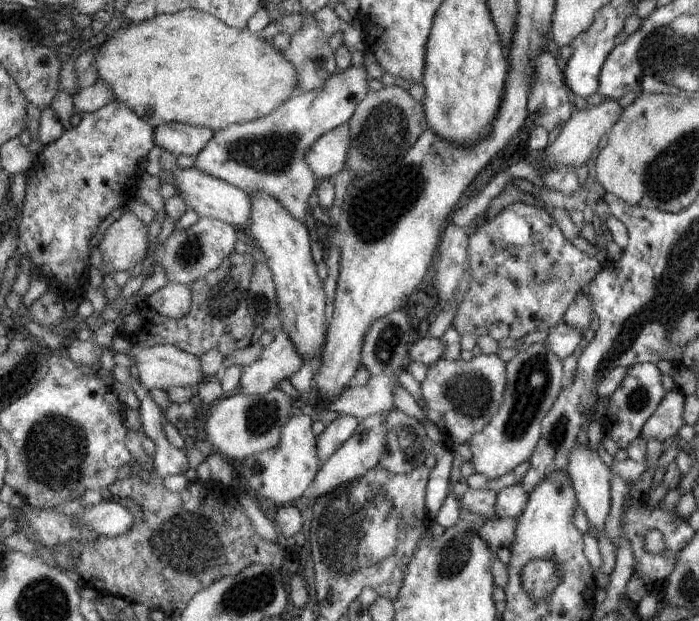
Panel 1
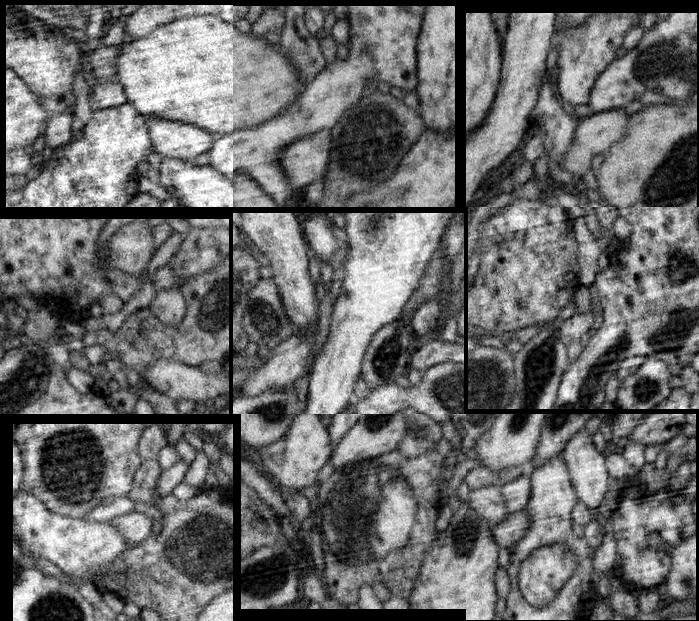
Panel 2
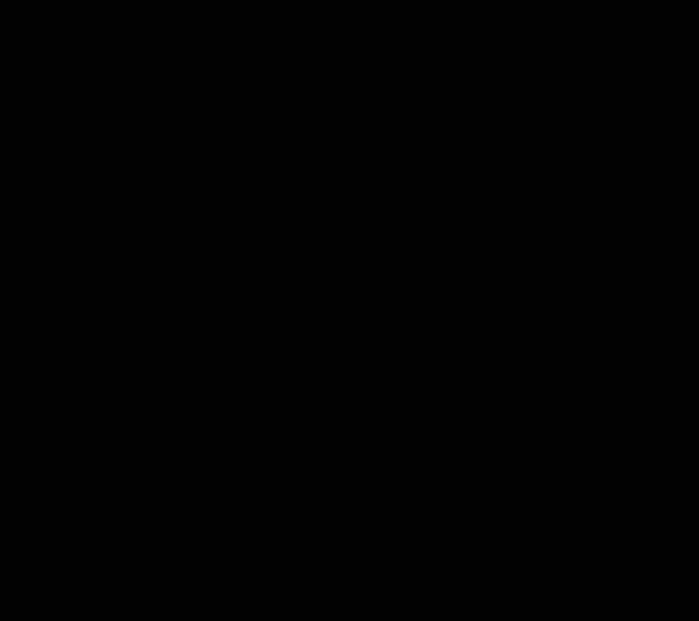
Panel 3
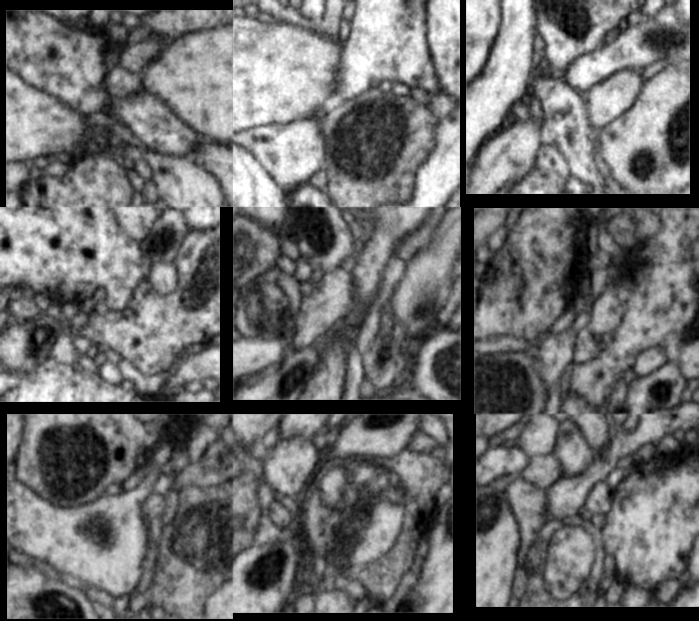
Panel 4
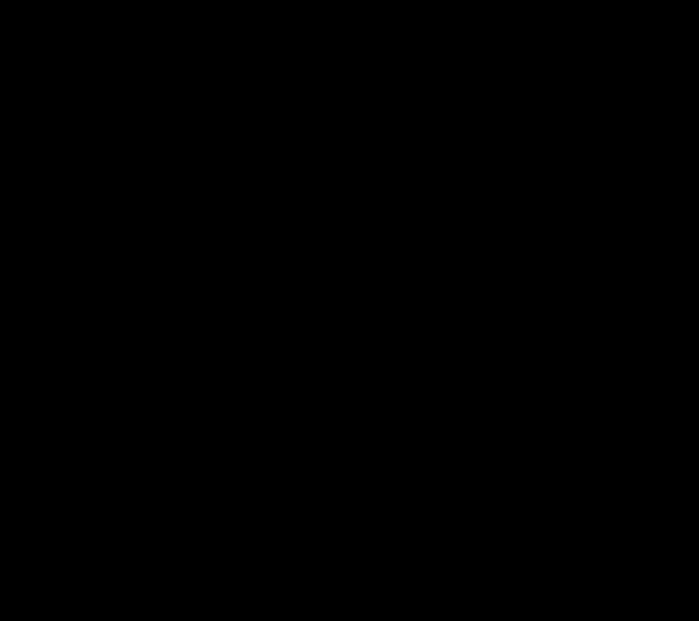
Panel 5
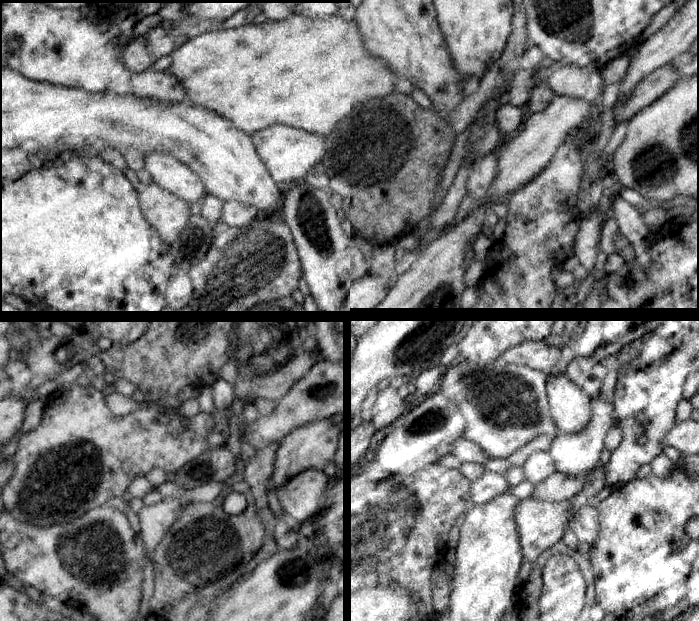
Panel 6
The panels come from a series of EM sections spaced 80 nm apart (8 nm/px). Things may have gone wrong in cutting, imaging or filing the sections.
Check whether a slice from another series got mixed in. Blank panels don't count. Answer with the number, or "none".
none

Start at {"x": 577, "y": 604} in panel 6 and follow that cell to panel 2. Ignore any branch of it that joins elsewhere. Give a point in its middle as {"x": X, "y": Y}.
{"x": 545, "y": 571}

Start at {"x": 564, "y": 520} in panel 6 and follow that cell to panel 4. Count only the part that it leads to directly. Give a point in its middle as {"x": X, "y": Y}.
{"x": 527, "y": 502}

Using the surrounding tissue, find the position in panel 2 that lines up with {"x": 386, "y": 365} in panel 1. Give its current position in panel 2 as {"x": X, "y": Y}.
{"x": 384, "y": 371}

